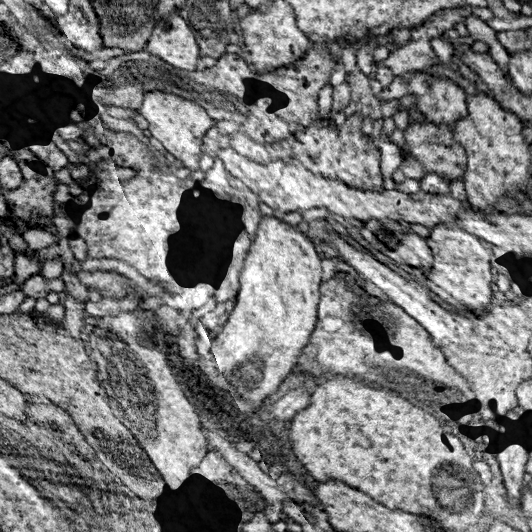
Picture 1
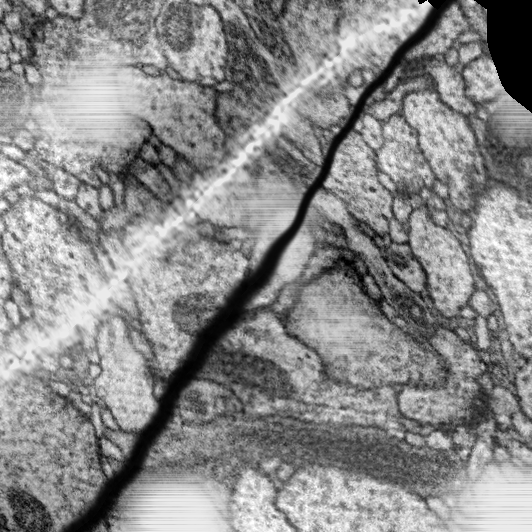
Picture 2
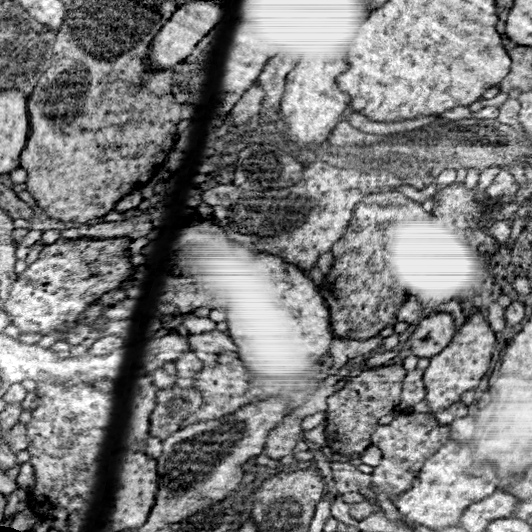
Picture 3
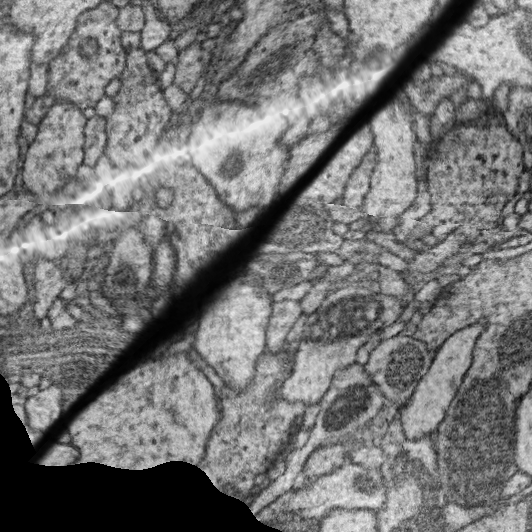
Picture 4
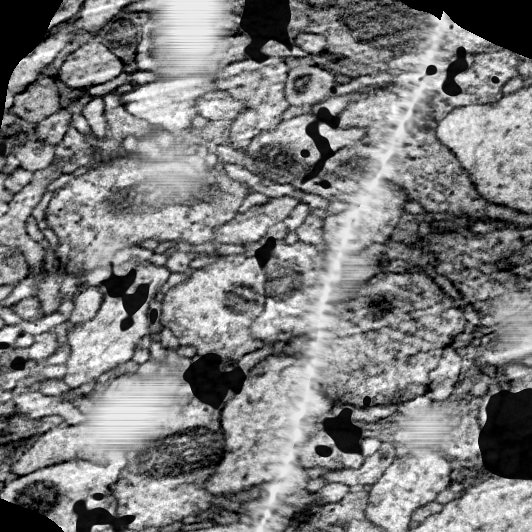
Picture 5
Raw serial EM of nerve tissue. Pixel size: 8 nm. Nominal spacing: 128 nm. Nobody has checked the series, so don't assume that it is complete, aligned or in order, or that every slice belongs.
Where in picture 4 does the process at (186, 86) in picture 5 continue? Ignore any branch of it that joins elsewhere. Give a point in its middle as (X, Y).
(430, 402)

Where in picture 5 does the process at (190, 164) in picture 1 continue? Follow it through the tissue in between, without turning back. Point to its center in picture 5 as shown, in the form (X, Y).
(58, 444)

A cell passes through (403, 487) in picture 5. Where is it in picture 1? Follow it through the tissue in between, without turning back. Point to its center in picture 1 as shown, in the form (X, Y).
(460, 283)

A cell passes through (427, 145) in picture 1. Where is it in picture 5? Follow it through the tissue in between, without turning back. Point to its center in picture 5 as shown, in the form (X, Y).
(326, 530)

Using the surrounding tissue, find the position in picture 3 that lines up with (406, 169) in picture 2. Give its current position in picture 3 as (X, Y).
(418, 432)

